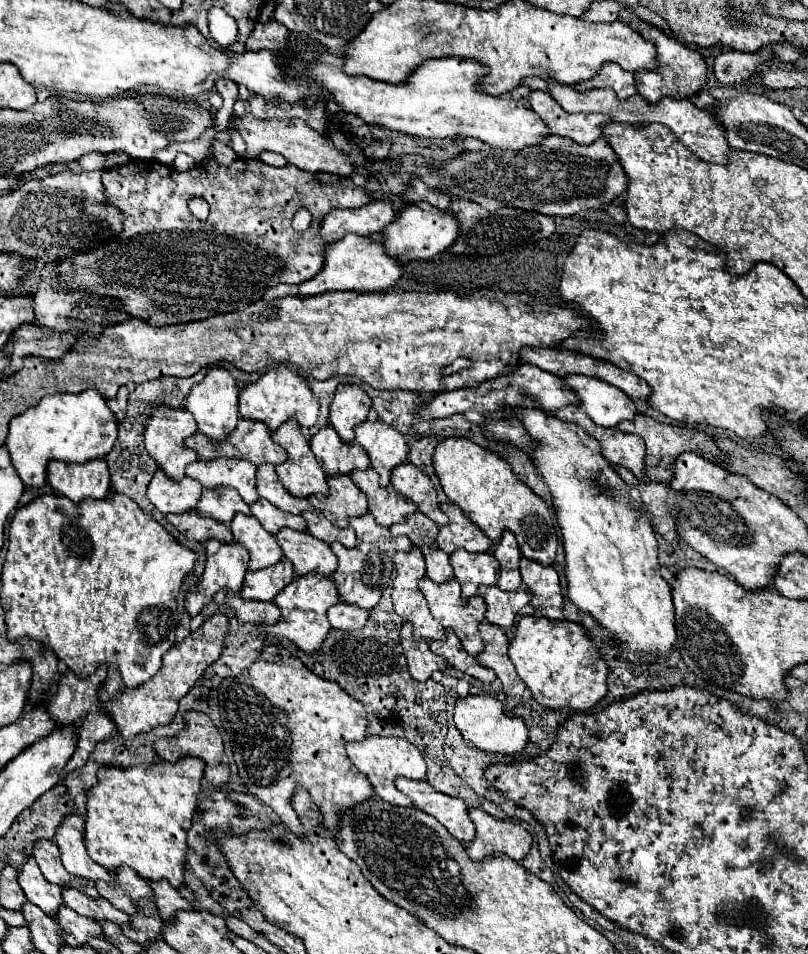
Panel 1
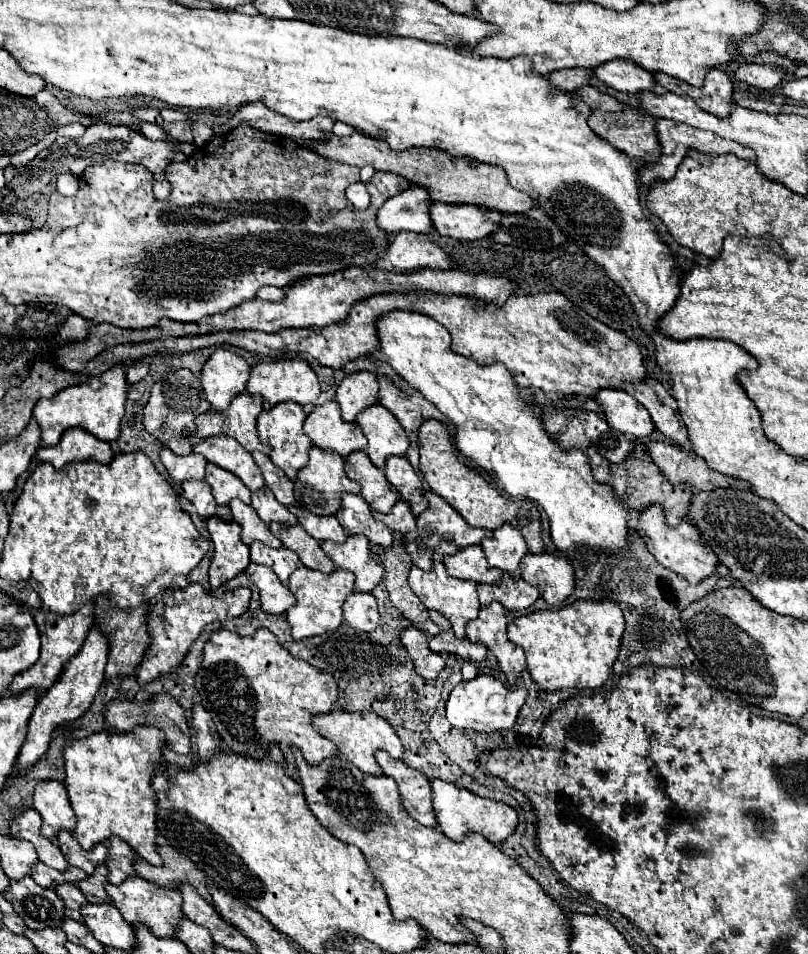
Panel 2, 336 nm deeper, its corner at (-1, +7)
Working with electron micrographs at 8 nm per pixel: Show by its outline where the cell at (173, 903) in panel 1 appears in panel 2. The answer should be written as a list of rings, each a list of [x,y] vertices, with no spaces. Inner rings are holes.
[[[110,838],[106,840],[106,846],[110,846],[110,854],[106,858],[106,868],[108,868],[108,880],[112,884],[124,882],[128,876],[136,876],[136,870],[132,862],[138,858],[134,850],[122,842],[120,838]]]

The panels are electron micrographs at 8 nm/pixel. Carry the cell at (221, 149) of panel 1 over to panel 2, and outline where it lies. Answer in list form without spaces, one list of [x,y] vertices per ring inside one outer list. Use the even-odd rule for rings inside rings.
[[[164,122],[164,124],[162,124],[162,130],[164,130],[170,138],[174,138],[174,140],[178,140],[178,142],[188,142],[188,144],[194,142],[192,130],[190,130],[190,126],[188,126],[186,122]]]

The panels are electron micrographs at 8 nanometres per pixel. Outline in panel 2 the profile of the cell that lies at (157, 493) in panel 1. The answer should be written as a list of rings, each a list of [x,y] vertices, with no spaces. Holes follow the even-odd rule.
[[[162,448],[162,464],[168,470],[168,474],[176,482],[184,480],[204,480],[204,468],[206,468],[206,458],[200,454],[188,454],[188,456],[178,456],[168,448]]]

